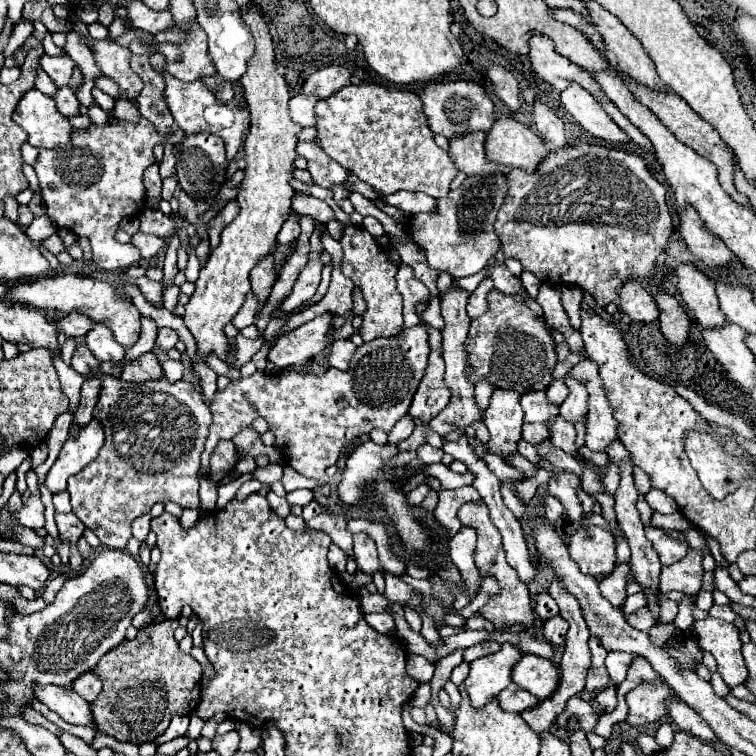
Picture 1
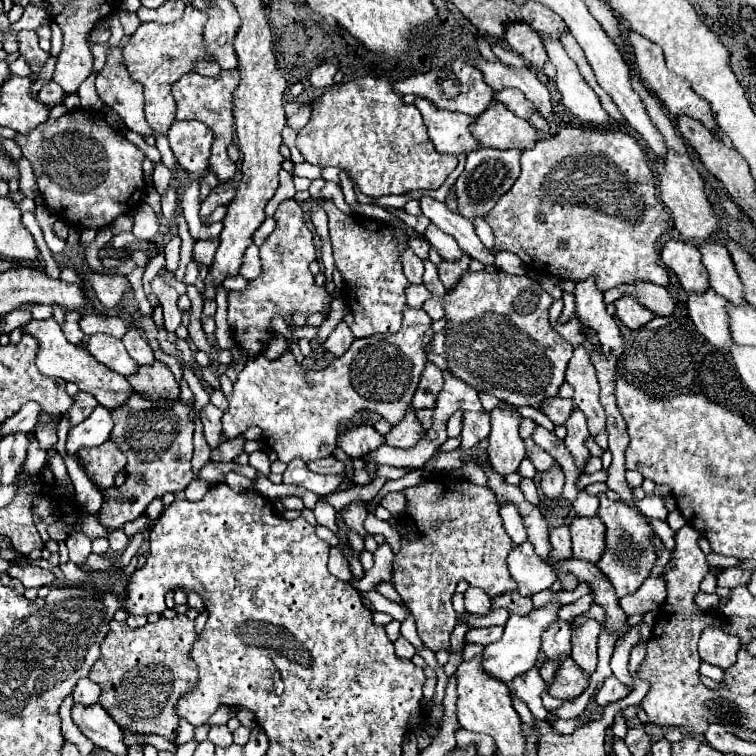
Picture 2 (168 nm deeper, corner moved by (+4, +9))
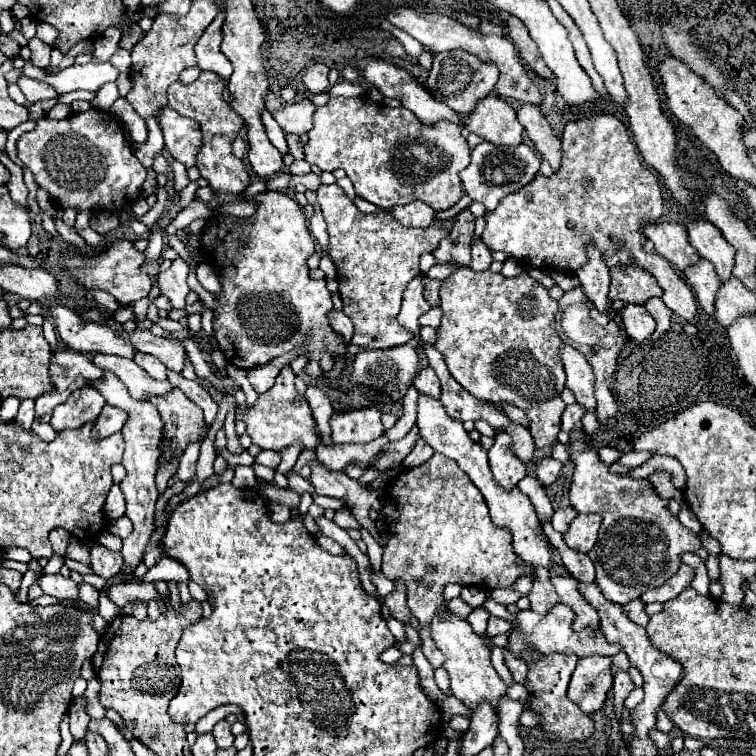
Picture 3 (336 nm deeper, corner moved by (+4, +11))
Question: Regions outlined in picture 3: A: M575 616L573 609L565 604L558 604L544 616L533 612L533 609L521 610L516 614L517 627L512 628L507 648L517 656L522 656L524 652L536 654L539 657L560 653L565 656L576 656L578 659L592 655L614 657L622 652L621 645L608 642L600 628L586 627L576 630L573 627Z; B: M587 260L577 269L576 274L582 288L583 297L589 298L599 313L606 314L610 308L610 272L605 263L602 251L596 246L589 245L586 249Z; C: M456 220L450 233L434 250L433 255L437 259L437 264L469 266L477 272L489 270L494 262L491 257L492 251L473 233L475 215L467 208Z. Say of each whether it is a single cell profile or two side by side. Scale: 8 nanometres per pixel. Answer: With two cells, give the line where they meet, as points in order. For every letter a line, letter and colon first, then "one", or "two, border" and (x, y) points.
A: one
B: one
C: two, border (475, 237), (470, 244), (471, 259), (469, 265)

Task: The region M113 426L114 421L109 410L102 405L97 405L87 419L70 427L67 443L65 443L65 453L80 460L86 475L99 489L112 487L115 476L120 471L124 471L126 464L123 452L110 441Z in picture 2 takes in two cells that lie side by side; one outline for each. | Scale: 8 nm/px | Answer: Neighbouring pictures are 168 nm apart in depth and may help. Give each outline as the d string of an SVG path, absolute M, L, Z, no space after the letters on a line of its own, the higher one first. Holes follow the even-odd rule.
M97 405L87 419L70 427L65 453L78 458L79 450L103 445L105 441L110 440L113 426L114 421L109 410Z
M110 440L105 441L103 445L97 447L85 447L79 450L78 459L82 464L86 475L91 479L98 488L112 487L117 473L124 471L126 464L126 457Z

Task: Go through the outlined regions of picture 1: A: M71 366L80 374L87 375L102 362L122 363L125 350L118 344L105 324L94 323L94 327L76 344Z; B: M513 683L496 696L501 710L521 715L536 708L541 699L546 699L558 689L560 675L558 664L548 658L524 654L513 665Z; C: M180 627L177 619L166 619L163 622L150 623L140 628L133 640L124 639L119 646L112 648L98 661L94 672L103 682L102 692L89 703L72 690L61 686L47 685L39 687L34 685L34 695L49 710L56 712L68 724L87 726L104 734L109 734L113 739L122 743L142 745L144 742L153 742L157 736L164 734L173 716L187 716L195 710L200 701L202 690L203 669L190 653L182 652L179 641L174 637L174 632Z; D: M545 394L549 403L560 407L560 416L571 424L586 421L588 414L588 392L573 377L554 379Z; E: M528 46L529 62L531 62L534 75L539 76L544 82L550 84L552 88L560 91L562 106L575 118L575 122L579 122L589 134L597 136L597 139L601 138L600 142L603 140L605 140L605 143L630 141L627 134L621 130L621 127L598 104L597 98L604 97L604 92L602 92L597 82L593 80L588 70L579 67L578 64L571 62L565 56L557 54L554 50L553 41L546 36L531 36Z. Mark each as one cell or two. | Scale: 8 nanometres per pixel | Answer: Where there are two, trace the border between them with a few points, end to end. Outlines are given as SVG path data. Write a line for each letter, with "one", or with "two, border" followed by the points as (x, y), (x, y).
A: two, border (83, 341), (90, 352), (99, 363)
B: two, border (513, 683), (524, 687), (540, 699)
C: two, border (90, 703), (94, 724), (98, 730)
D: two, border (564, 379), (564, 384), (569, 392), (560, 406)
E: two, border (560, 91), (572, 82), (576, 82), (596, 98)

